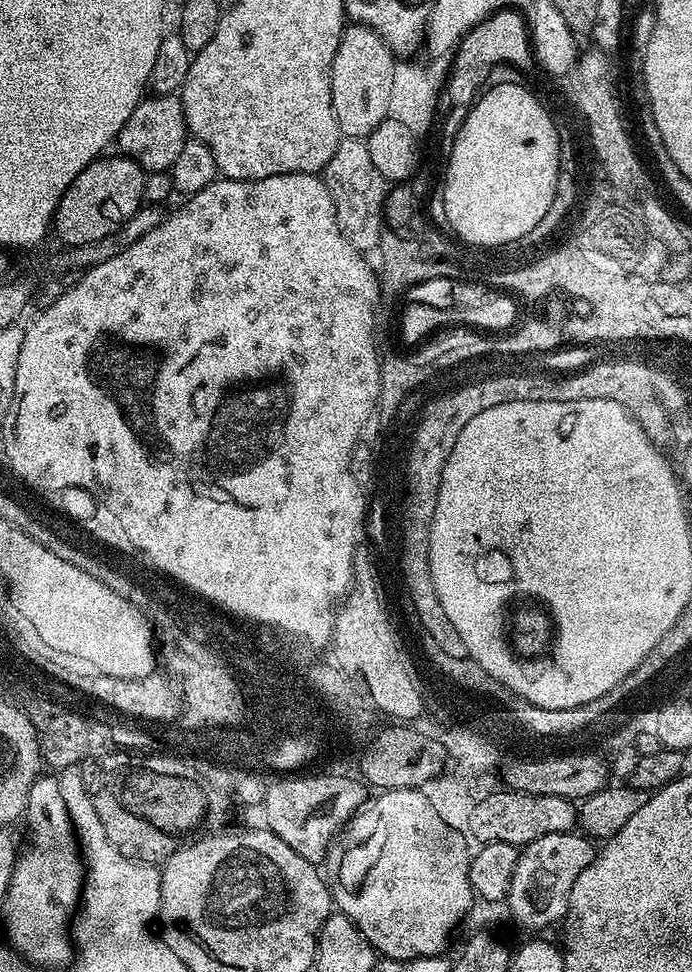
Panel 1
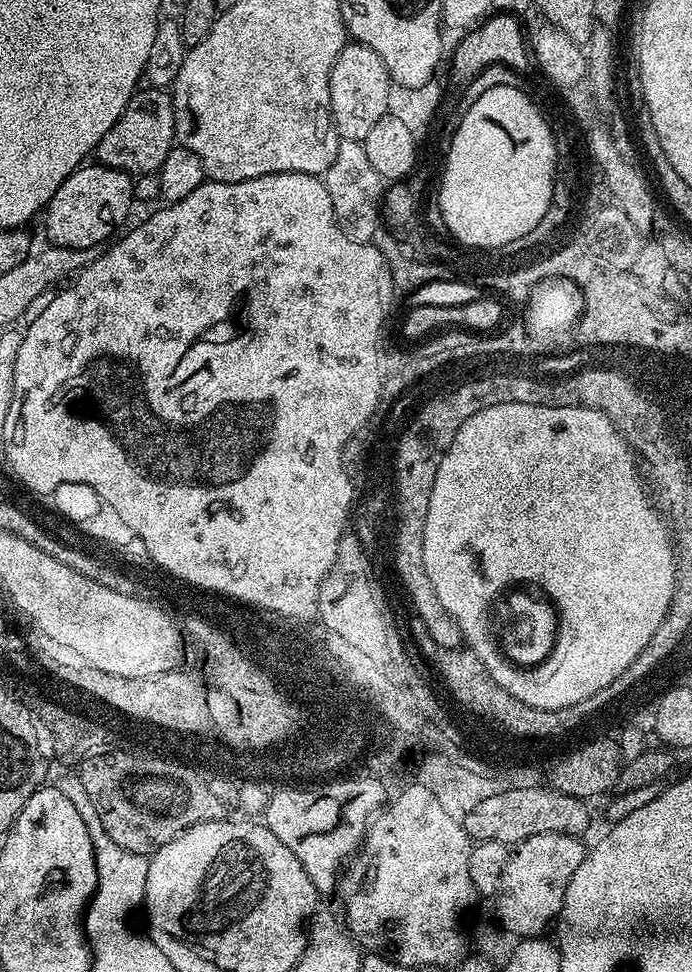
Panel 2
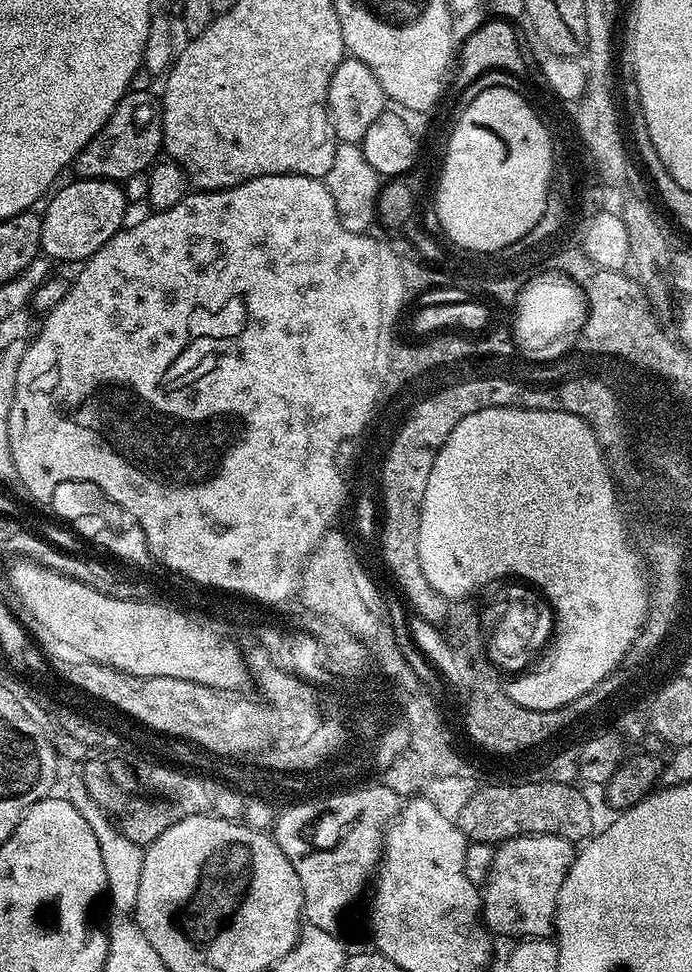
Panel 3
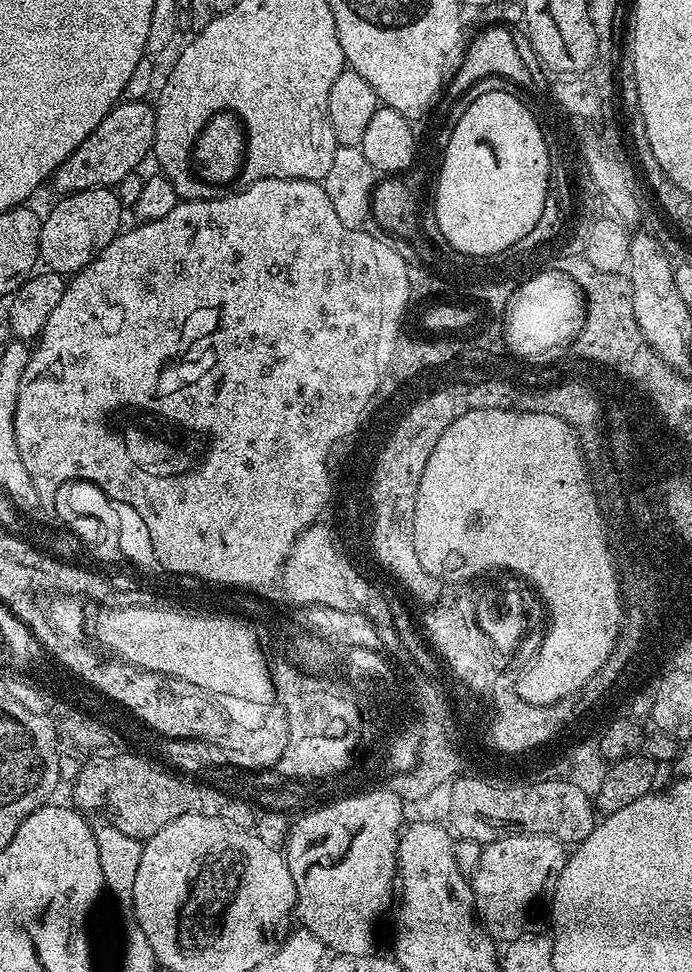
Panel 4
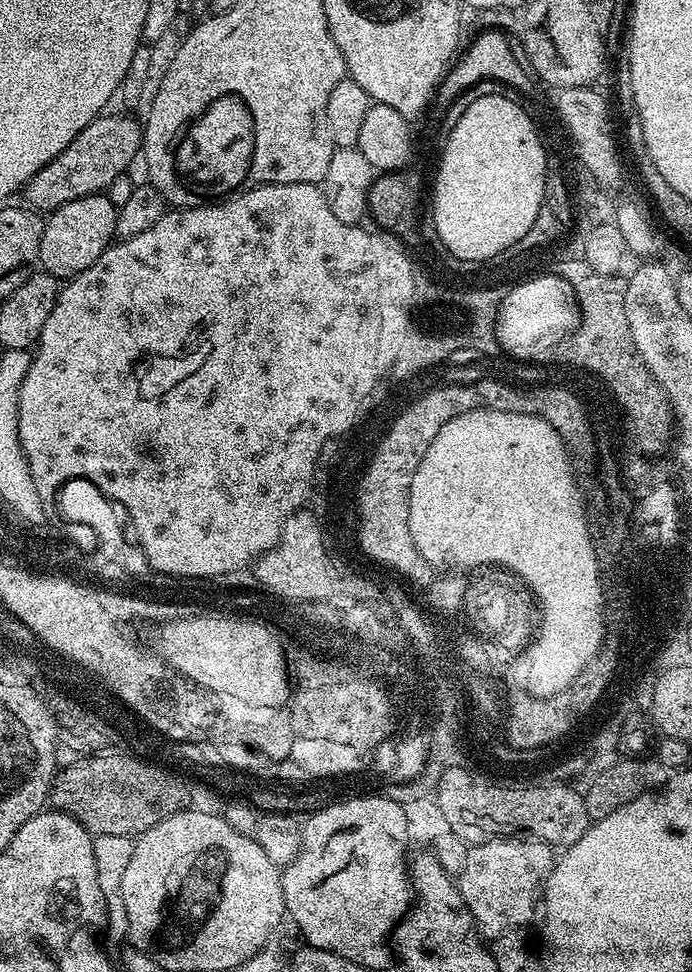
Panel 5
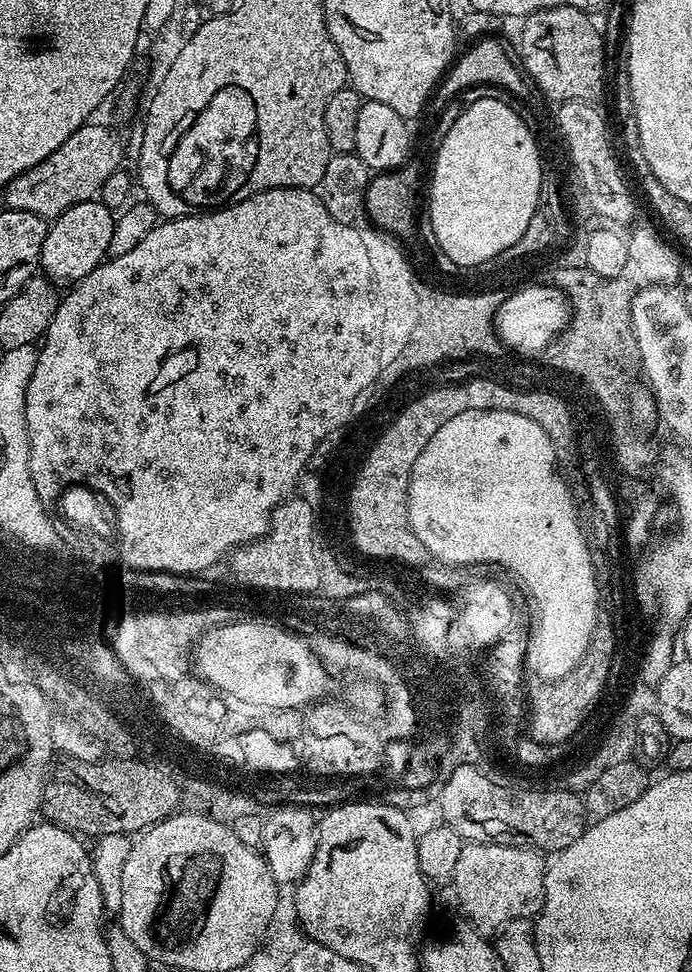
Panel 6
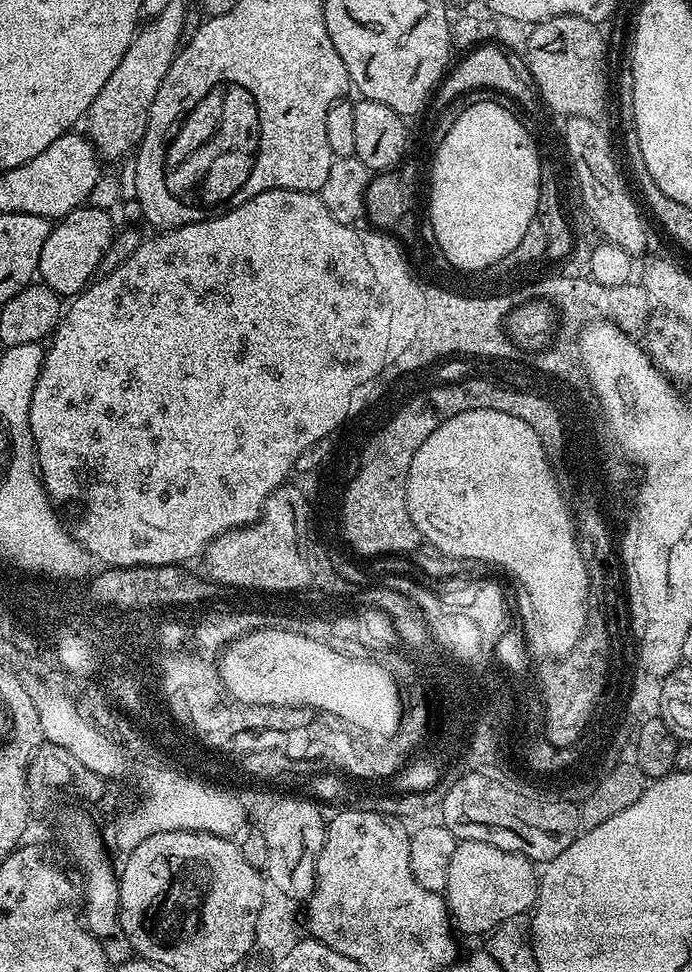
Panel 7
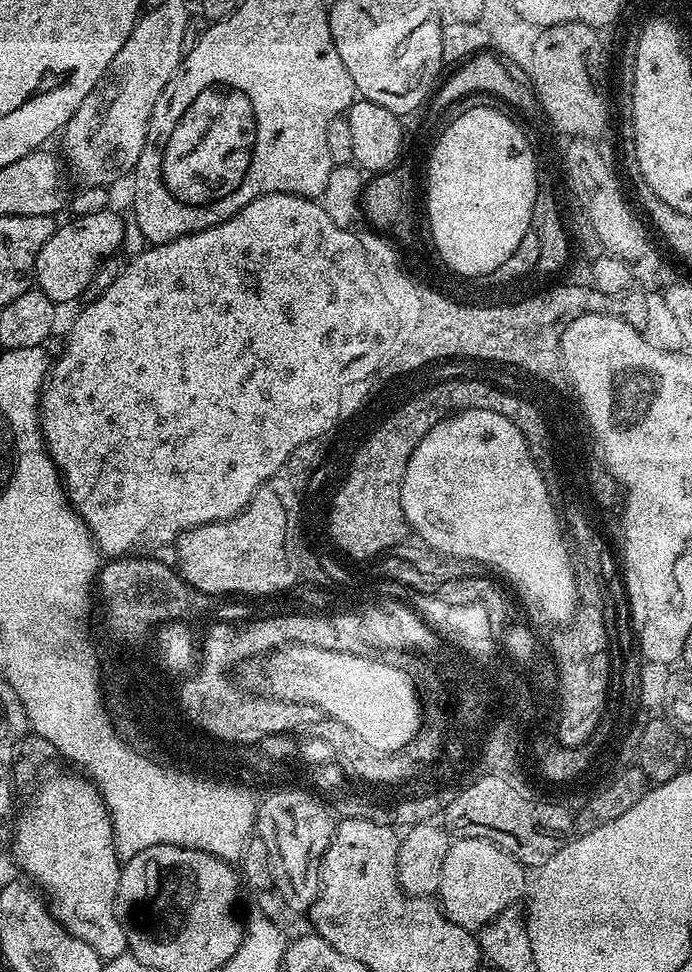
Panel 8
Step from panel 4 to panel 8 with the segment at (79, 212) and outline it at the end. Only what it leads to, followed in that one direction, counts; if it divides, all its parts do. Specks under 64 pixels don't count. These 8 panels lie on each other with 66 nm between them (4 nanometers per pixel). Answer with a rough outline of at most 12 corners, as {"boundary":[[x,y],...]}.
{"boundary":[[111,207],[61,223],[42,246],[35,287],[56,306],[79,301],[121,251]]}

